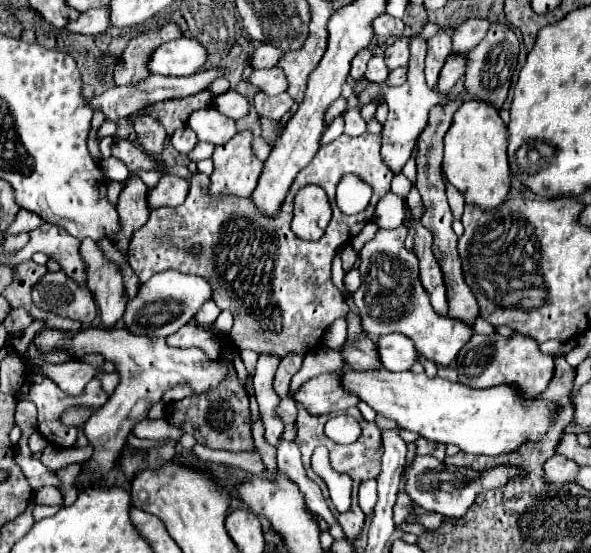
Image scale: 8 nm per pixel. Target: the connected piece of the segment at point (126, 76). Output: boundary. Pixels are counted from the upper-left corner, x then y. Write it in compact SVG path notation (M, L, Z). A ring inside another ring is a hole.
M166 24L156 32L148 32L148 34L140 34L132 38L114 68L114 82L136 84L144 80L148 76L148 70L146 70L148 54L152 54L156 46L176 40L176 38L180 38L180 30L174 24Z

